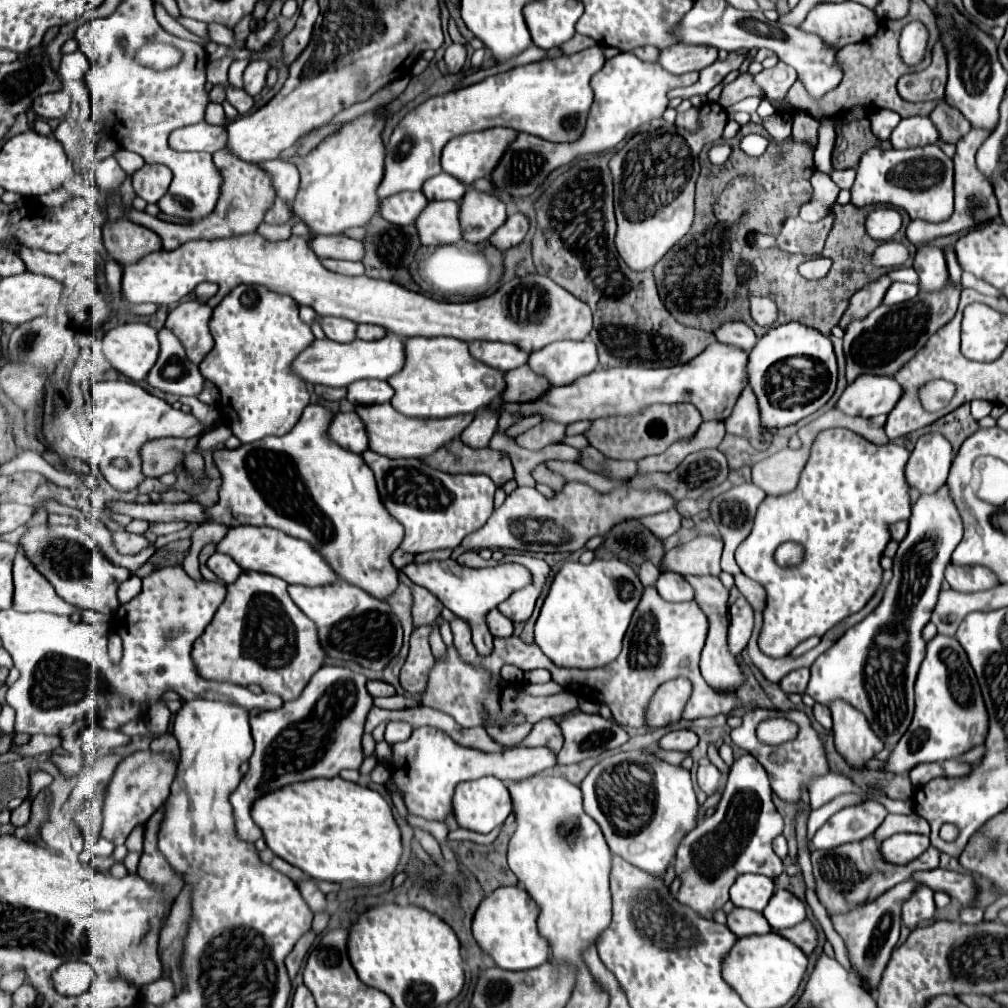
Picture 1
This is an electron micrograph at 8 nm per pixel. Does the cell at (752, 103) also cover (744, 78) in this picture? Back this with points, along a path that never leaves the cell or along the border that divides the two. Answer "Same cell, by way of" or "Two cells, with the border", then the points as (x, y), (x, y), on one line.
Two cells, with the border (726, 109), (733, 105), (736, 105), (736, 103), (745, 100), (746, 98), (756, 97), (761, 99)

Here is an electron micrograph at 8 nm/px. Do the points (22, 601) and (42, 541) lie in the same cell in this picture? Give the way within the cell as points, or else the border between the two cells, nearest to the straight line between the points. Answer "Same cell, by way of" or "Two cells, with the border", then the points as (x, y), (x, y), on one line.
Two cells, with the border (19, 544), (26, 551), (26, 556), (30, 557), (34, 566), (37, 566), (37, 569), (47, 578), (47, 581), (50, 581), (56, 592), (65, 600)

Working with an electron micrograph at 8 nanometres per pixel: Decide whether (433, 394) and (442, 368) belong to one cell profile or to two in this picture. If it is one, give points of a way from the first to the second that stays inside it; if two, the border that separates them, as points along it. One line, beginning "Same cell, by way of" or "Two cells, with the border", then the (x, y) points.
Same cell, by way of (444, 383)

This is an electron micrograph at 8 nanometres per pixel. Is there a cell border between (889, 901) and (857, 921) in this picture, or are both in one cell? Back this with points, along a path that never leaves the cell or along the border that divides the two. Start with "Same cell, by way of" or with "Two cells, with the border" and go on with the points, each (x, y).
Same cell, by way of (873, 917)

